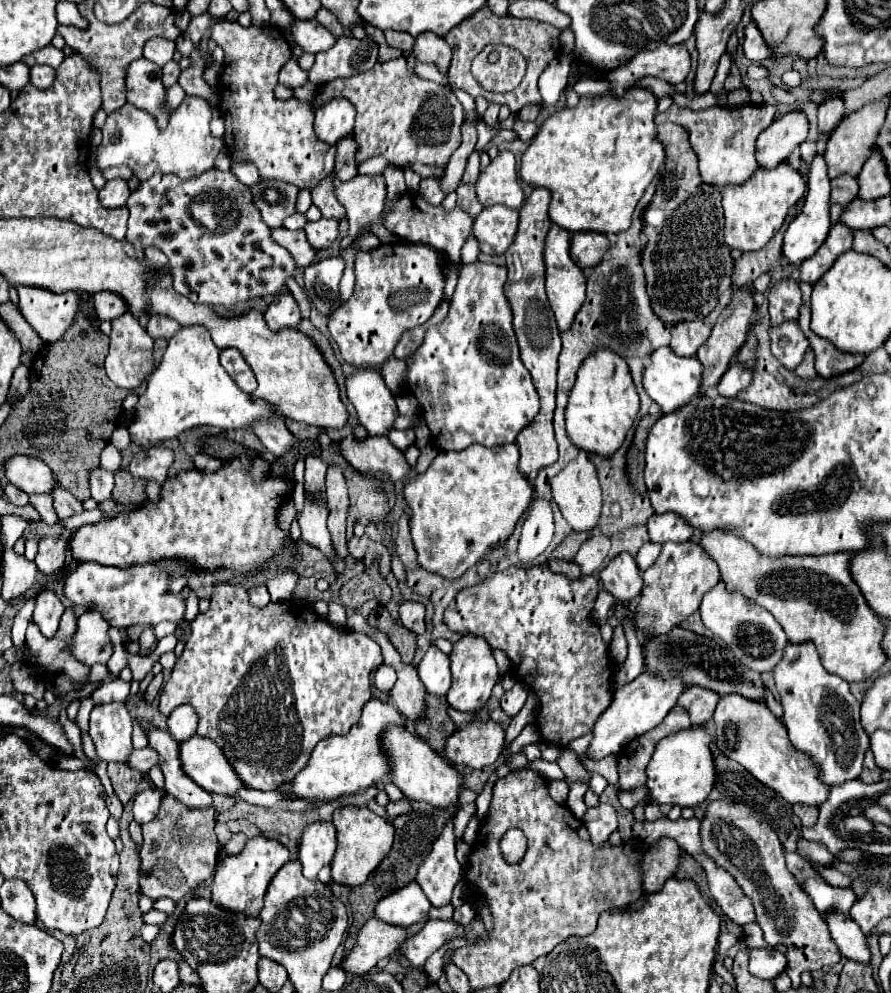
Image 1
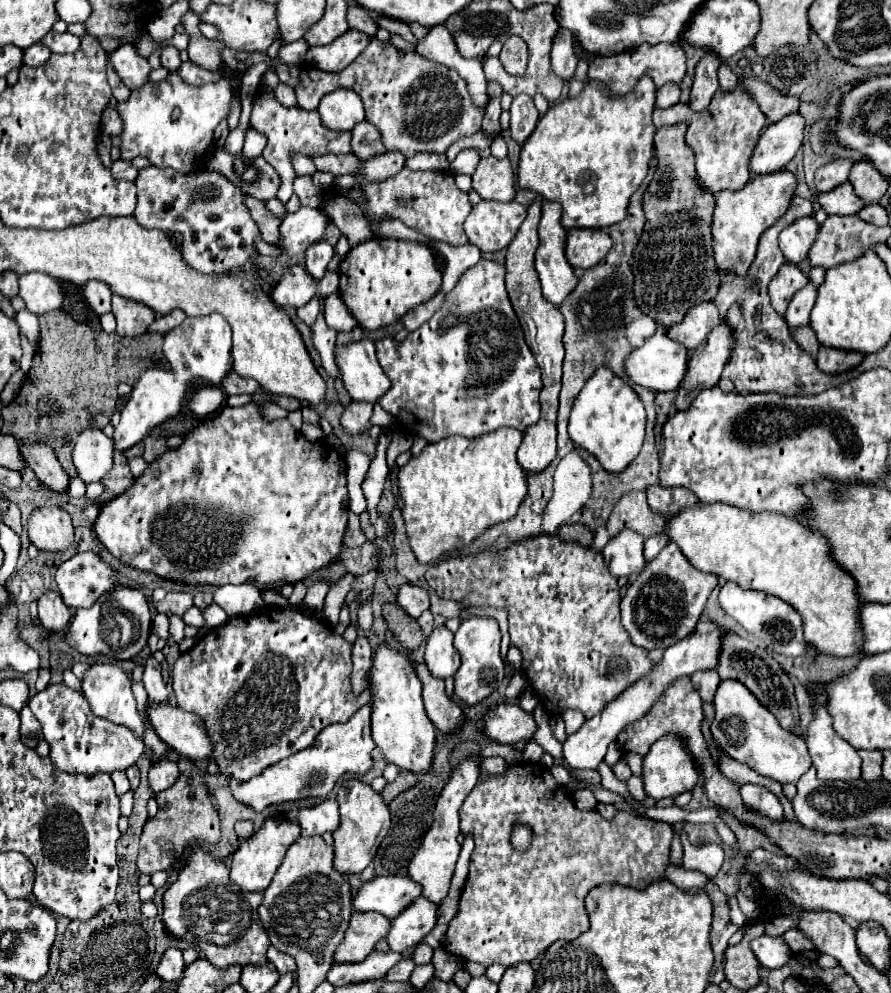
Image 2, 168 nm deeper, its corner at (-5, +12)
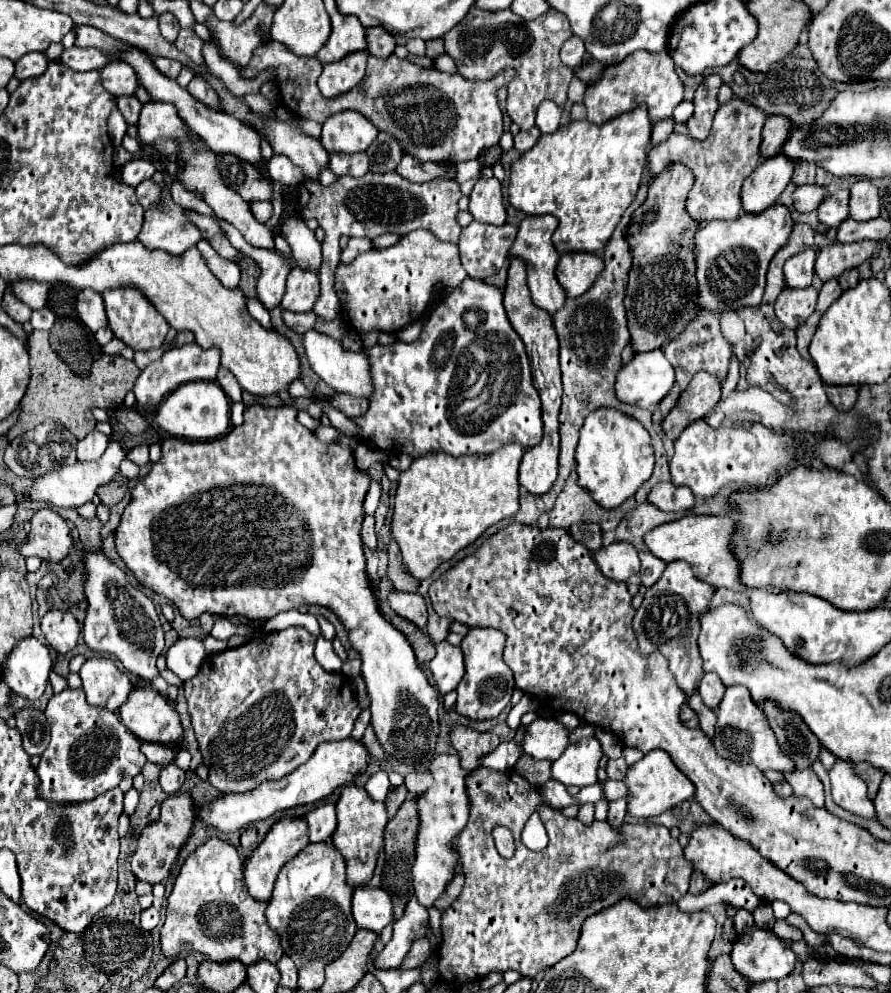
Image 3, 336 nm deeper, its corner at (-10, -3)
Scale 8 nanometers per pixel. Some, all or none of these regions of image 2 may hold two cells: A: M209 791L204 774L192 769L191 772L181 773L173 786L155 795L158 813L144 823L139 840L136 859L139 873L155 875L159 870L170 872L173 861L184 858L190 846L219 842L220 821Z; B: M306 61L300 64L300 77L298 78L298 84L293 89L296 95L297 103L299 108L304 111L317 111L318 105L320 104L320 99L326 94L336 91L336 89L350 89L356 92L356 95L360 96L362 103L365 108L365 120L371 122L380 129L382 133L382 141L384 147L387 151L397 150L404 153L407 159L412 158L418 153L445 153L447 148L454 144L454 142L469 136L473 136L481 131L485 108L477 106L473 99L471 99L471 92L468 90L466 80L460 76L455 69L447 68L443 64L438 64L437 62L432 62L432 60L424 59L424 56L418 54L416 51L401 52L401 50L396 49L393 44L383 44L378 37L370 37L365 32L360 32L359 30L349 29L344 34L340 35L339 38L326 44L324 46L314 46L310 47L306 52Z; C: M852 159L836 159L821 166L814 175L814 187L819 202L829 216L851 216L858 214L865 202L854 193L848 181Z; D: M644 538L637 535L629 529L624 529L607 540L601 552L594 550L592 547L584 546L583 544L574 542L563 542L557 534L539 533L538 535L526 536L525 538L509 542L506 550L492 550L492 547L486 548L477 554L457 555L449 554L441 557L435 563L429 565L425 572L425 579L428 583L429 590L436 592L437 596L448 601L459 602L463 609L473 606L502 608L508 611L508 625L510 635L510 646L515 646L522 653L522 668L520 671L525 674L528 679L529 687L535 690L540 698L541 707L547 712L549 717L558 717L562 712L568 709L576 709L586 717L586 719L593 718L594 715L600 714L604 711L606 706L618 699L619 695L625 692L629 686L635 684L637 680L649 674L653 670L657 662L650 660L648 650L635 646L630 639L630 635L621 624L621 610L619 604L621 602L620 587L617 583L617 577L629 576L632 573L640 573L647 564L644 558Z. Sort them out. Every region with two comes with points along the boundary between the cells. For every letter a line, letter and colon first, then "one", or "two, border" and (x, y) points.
A: one
B: two, border (371, 37), (367, 45), (340, 71), (324, 71), (314, 65), (307, 65), (305, 62)
C: two, border (847, 181), (838, 183), (829, 190), (819, 193)
D: two, border (601, 552), (605, 565), (611, 573), (617, 576)

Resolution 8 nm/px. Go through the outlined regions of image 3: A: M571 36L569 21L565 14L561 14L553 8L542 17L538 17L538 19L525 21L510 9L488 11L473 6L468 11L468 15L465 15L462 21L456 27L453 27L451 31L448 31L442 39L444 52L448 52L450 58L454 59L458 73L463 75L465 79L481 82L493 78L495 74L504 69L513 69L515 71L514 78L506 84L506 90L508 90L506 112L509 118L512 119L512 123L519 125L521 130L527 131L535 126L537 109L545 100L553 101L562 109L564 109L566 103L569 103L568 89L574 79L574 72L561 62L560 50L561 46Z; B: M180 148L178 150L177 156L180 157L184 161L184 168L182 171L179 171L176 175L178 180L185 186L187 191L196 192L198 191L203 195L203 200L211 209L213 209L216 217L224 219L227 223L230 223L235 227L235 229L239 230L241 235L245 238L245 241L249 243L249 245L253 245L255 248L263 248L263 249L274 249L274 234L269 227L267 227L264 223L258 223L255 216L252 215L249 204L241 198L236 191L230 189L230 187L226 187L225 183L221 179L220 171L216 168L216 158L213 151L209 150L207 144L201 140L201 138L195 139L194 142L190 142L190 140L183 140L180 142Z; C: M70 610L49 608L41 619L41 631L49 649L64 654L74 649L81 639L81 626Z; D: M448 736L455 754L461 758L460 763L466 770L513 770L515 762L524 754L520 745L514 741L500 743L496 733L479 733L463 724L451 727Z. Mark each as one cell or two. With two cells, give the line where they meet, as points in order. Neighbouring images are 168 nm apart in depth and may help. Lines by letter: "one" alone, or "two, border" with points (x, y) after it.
A: one
B: one
C: one
D: two, border (500, 743), (478, 760), (476, 769)

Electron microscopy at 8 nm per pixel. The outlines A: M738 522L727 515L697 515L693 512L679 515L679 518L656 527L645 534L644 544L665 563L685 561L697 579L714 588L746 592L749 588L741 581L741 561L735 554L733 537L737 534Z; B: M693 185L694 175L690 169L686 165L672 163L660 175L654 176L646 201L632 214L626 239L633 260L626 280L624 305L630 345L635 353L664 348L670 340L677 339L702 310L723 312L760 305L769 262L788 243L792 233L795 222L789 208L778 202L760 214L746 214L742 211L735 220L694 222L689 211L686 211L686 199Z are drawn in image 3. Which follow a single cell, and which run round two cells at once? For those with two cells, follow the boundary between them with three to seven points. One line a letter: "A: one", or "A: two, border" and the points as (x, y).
A: one
B: two, border (703, 223), (693, 239), (697, 282), (695, 302), (702, 309)

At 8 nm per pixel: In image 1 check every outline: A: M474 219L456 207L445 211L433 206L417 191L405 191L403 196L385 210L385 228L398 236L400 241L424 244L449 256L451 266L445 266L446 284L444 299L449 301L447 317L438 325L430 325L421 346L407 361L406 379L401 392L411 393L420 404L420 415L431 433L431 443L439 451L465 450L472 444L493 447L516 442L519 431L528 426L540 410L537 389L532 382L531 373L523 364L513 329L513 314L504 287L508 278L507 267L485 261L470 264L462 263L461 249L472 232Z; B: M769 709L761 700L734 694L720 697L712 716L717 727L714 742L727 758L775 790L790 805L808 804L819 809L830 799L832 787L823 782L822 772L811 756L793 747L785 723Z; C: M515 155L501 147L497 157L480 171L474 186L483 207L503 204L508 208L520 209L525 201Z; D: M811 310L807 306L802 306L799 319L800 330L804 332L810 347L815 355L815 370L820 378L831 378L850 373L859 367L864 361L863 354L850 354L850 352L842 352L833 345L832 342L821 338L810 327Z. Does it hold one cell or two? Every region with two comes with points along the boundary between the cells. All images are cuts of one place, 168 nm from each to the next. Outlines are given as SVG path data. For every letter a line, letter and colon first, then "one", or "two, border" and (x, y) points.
A: two, border (462, 263), (456, 273), (455, 287), (449, 301)
B: one
C: one
D: one

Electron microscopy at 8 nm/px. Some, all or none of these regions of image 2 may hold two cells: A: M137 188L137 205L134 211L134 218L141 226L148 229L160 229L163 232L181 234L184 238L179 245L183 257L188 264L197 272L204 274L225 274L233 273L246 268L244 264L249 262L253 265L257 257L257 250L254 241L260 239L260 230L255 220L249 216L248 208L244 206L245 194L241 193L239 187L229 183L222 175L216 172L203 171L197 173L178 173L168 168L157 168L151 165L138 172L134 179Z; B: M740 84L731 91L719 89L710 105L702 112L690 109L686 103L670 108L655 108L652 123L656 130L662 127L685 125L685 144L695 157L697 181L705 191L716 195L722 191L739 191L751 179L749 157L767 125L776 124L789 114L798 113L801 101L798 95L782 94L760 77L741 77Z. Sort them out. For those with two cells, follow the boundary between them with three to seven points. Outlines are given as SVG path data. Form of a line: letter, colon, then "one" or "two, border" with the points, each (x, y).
A: one
B: two, border (740, 83), (756, 101), (759, 110), (766, 118), (767, 124)

